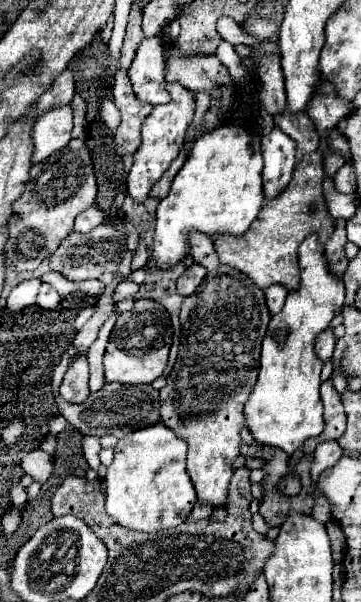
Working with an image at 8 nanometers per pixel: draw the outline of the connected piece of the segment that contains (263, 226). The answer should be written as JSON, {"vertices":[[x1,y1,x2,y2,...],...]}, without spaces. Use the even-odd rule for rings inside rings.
{"vertices":[[319,152,303,156,295,166,293,180,289,186,271,202,267,202,251,228,243,236,217,236,215,250,221,264,233,266,247,274,259,288,269,288,273,284,283,284,289,290,299,288,297,274,297,248,309,234,315,234,321,244,333,234,333,218,323,198,323,160]]}

